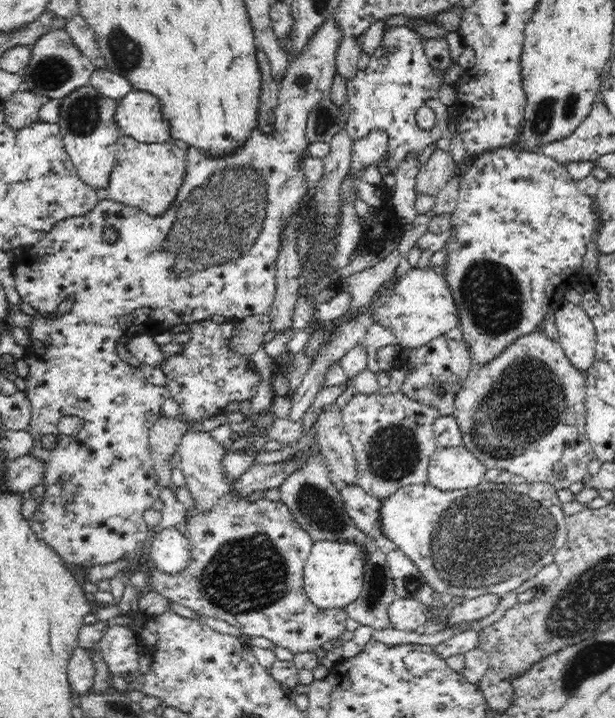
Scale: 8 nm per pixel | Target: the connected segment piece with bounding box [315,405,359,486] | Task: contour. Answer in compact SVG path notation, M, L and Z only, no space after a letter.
M334 406L319 414L315 424L315 438L325 456L328 469L340 485L359 484L357 460L346 429L340 420L340 408Z

